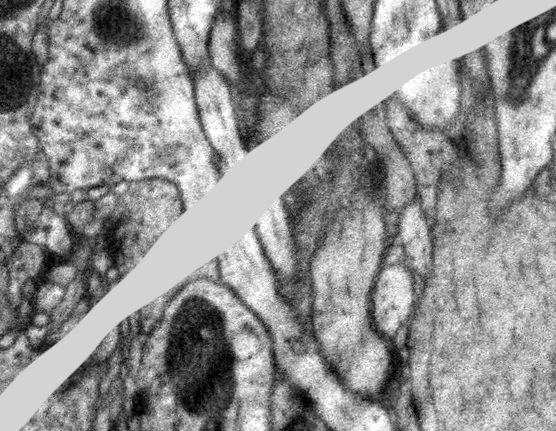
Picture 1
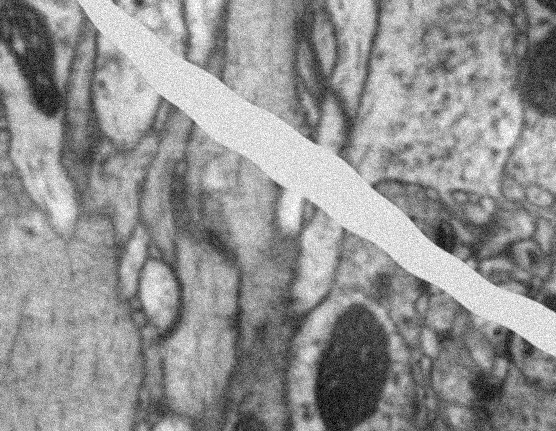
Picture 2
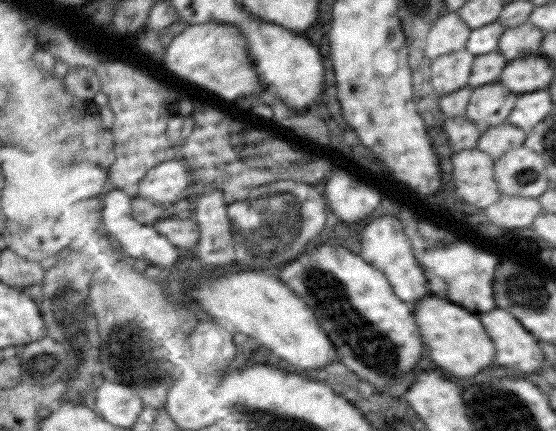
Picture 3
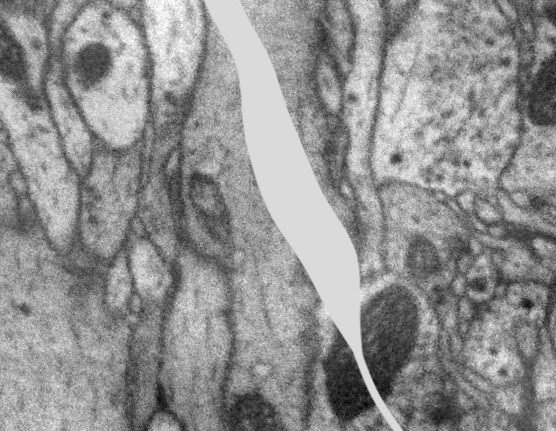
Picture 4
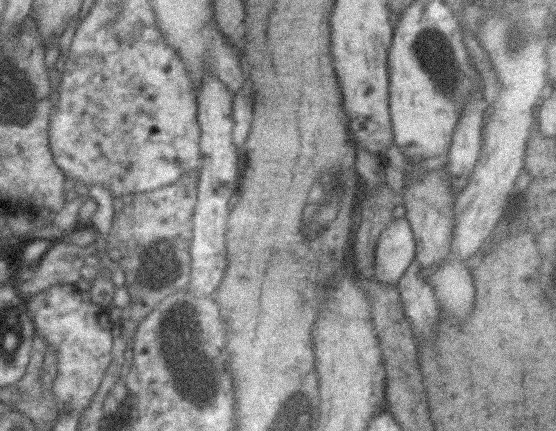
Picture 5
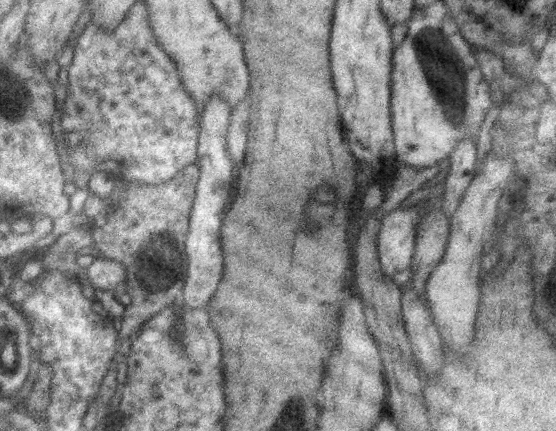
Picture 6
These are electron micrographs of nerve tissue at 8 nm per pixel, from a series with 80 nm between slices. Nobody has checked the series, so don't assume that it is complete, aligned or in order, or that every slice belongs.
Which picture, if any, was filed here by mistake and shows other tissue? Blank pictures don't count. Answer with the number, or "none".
3

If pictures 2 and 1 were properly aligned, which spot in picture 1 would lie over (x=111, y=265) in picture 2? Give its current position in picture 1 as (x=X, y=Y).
(x=443, y=263)

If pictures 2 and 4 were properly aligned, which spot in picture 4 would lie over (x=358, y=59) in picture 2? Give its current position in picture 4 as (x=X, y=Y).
(x=373, y=57)

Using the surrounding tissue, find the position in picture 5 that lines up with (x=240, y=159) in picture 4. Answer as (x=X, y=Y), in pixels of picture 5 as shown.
(x=291, y=150)

